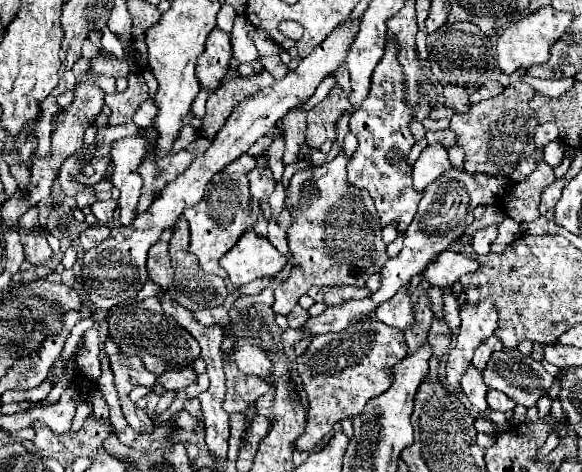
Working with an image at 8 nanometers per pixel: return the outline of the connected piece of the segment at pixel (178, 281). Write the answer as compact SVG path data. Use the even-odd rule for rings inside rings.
M180 216L180 220L176 224L176 230L172 234L172 240L170 240L170 258L172 258L172 268L174 268L174 282L172 282L172 286L166 292L174 300L178 300L180 306L184 306L190 312L220 306L224 302L224 298L226 298L226 284L224 284L224 280L218 278L218 276L202 274L202 270L198 270L198 258L194 258L194 254L190 254L188 246L190 246L188 222L186 222L184 216Z

